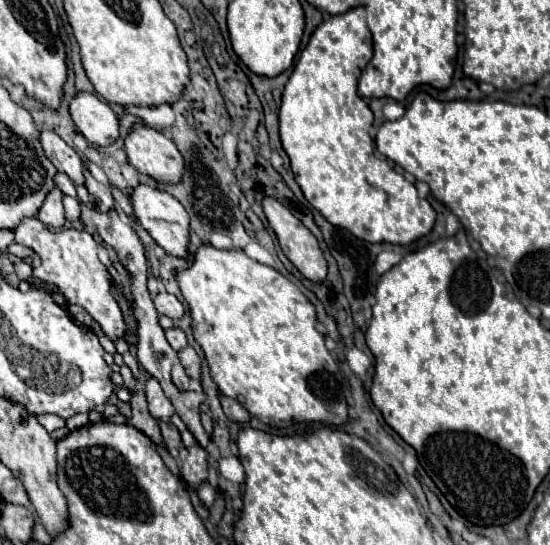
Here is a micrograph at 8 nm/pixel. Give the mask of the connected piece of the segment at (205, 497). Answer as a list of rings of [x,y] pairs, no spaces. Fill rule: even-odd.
[[[207,482],[201,484],[199,488],[197,493],[201,503],[207,508],[211,507],[217,496],[216,489]]]

